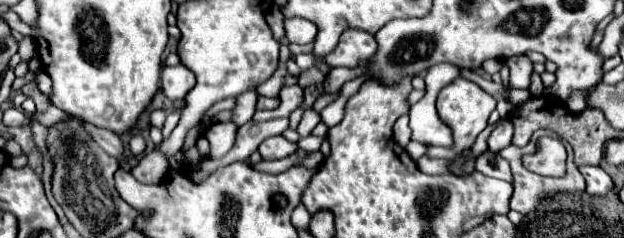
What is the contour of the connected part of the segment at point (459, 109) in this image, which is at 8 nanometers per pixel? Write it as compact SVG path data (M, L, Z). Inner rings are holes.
M454 79L450 85L446 85L436 99L436 109L440 119L452 127L452 137L454 137L454 145L450 149L428 148L430 157L444 157L444 159L454 159L456 155L460 155L464 149L470 149L472 143L476 141L476 137L486 129L488 125L488 117L496 107L496 99L486 93L484 89L480 89L476 83L468 81L468 79Z

